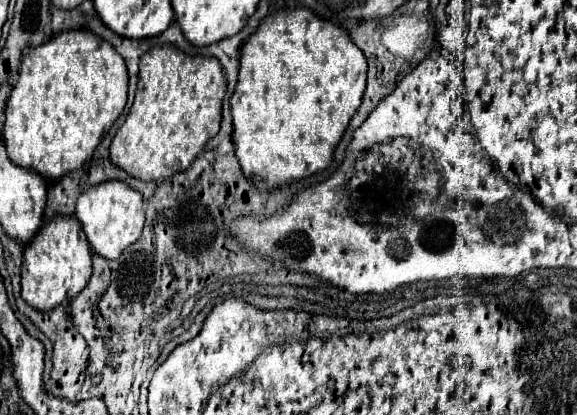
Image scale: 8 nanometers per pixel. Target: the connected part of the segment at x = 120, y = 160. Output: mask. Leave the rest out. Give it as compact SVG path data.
M156 46L148 50L140 60L138 90L134 104L118 128L110 144L110 160L116 168L124 170L128 176L140 180L166 180L176 172L184 172L206 142L218 134L222 118L222 98L226 94L226 76L216 58L188 56L174 46Z

